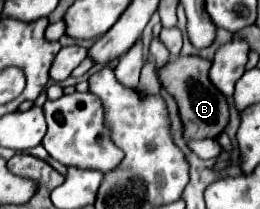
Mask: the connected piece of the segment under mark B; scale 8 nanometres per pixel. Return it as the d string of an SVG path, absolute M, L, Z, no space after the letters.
M178 56L172 58L168 64L164 64L162 68L156 68L162 88L178 104L184 138L196 138L196 140L216 138L228 124L226 98L208 80L208 70L210 70L210 60L204 60L200 56Z

